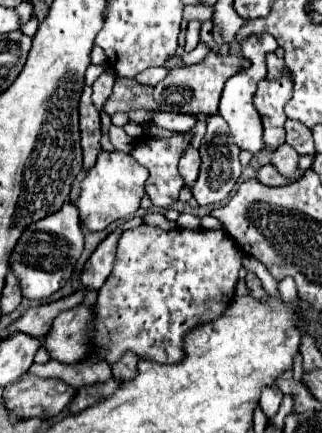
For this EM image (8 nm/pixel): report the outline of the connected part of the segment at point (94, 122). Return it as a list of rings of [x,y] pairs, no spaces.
[[[84,86],[82,98],[80,98],[80,146],[84,156],[84,172],[88,172],[94,162],[100,148],[100,112],[92,104],[92,88]]]

